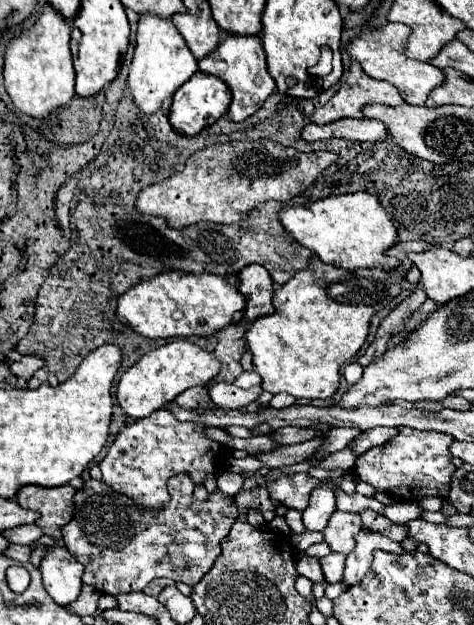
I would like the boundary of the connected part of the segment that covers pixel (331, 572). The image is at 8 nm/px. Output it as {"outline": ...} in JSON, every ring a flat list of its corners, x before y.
{"outline":[[328,554,320,560,322,564,322,572,324,572,324,578,328,584,336,584,336,582,342,582,342,574,344,574,344,562,346,562,346,556,342,554]]}

